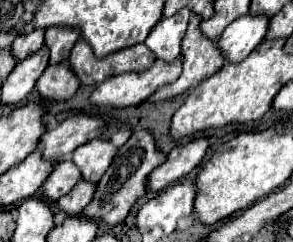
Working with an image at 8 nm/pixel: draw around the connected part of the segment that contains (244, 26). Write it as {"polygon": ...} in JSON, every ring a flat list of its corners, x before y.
{"polygon":[[237,17,235,23,231,23,223,35,217,39,221,51,227,55,227,63,243,61,263,39,267,33,269,17]]}

